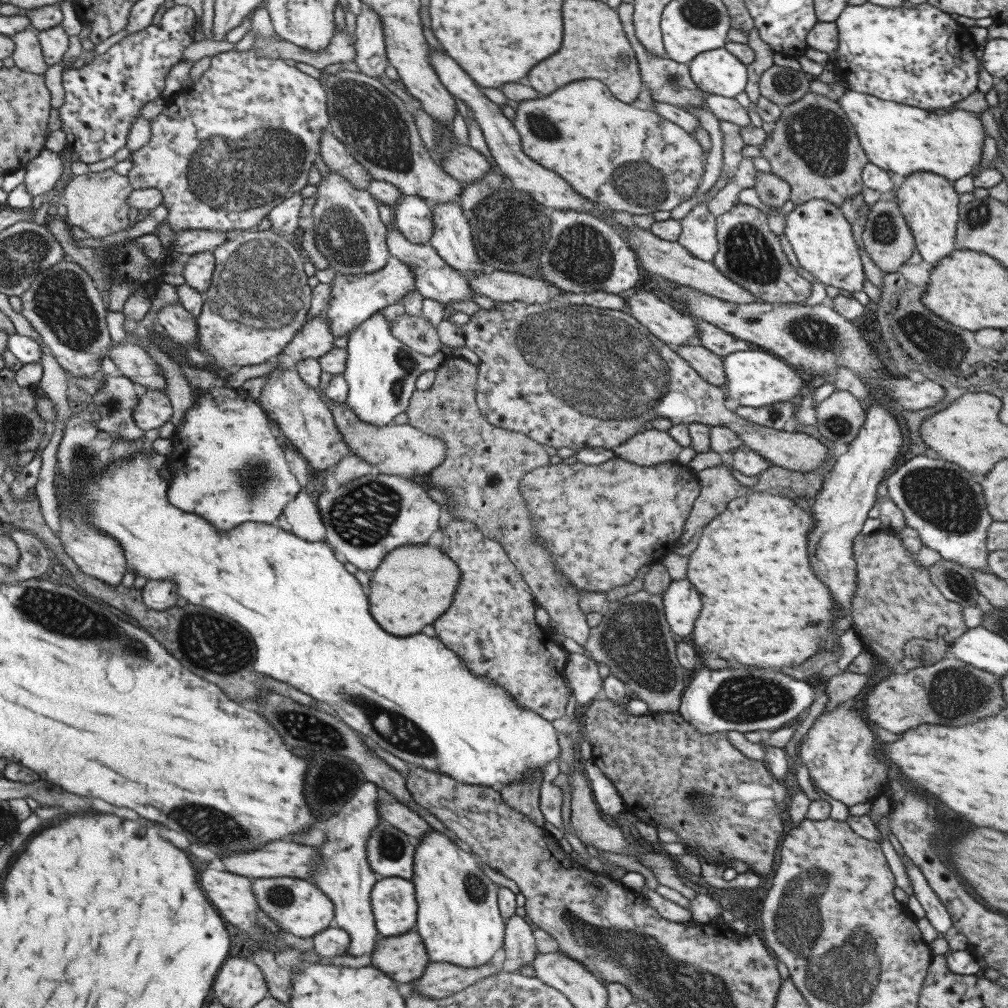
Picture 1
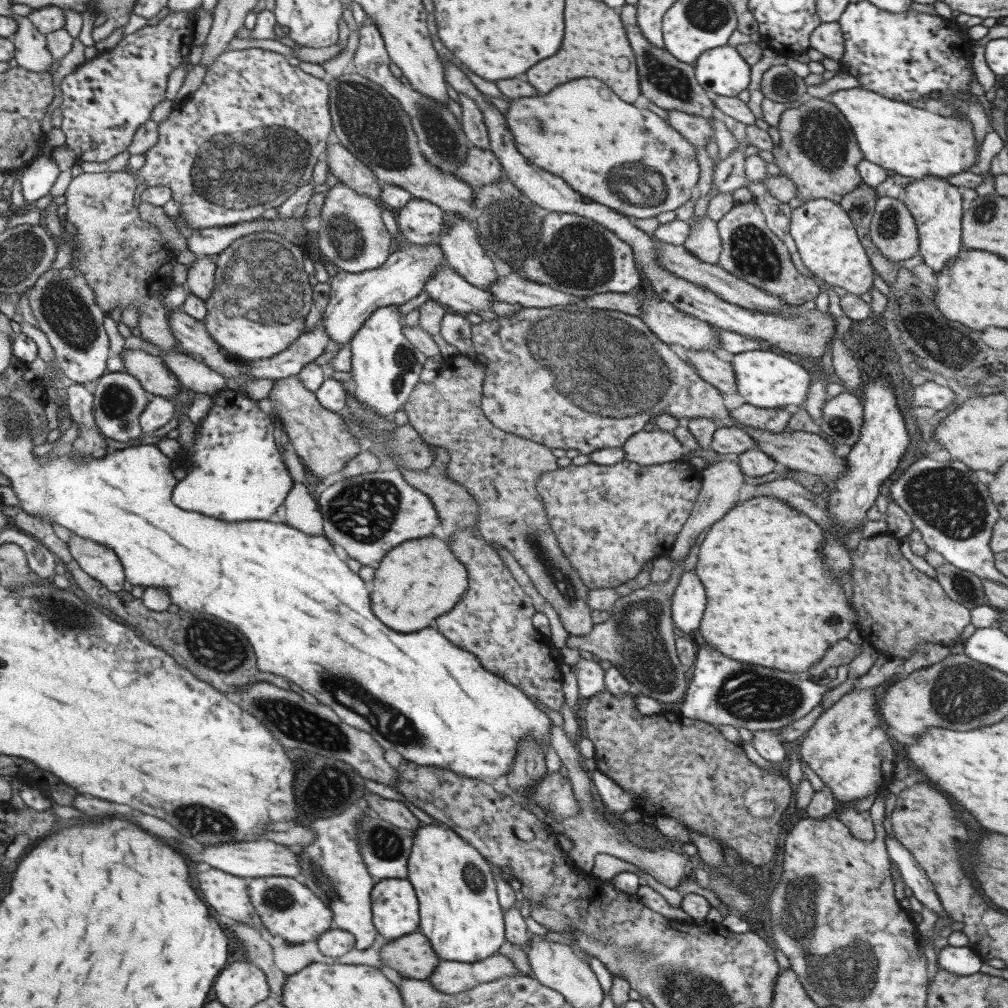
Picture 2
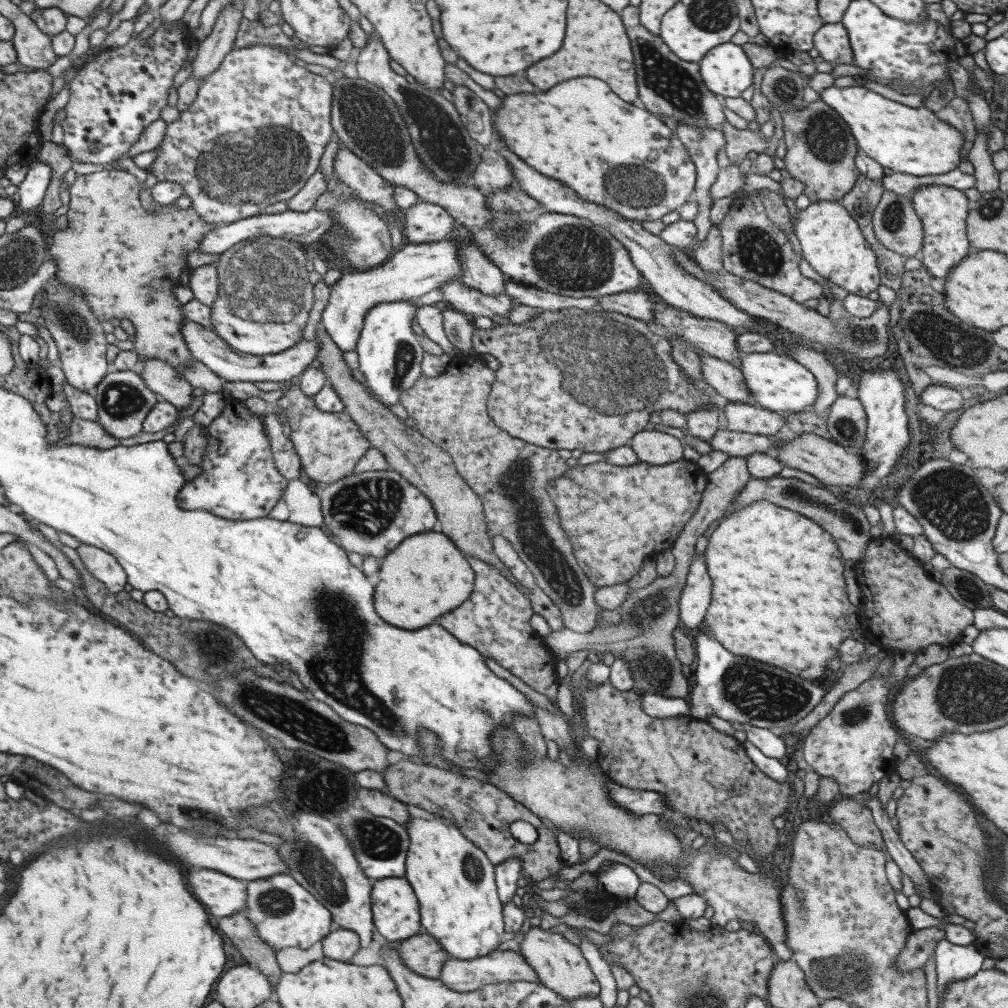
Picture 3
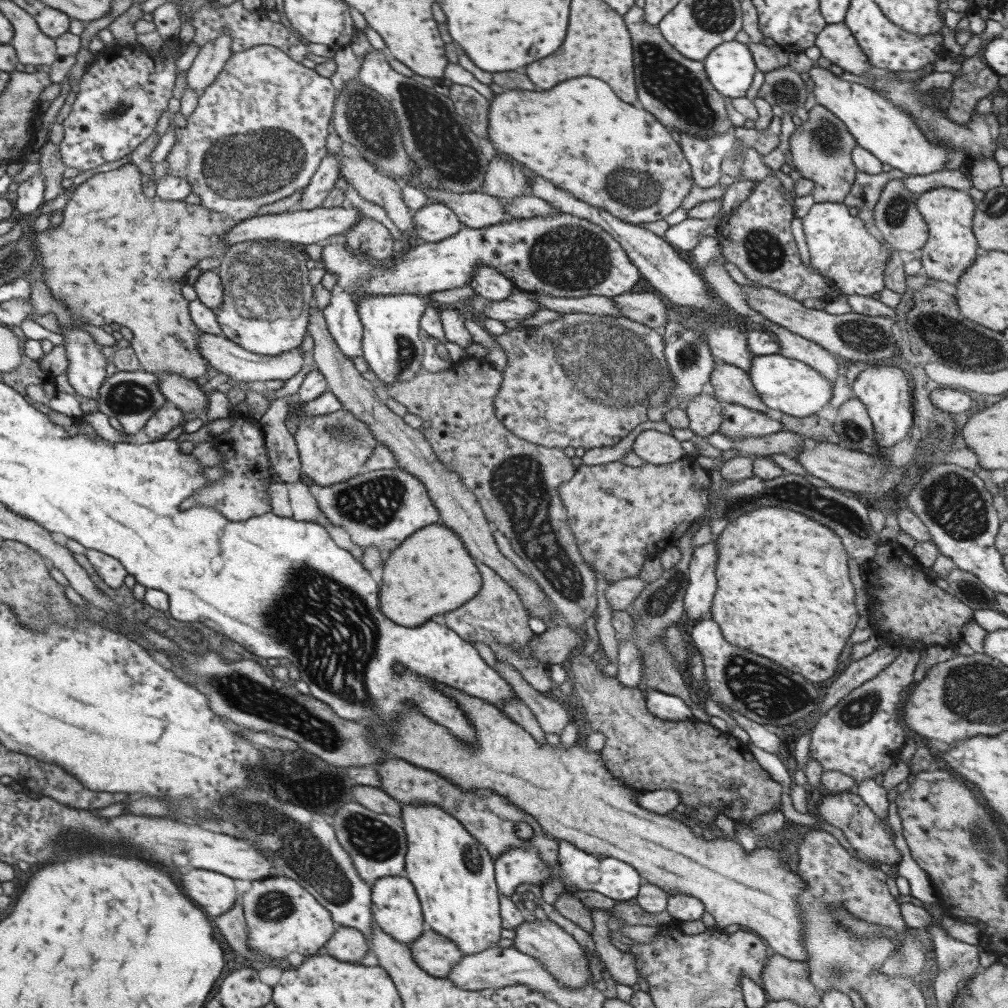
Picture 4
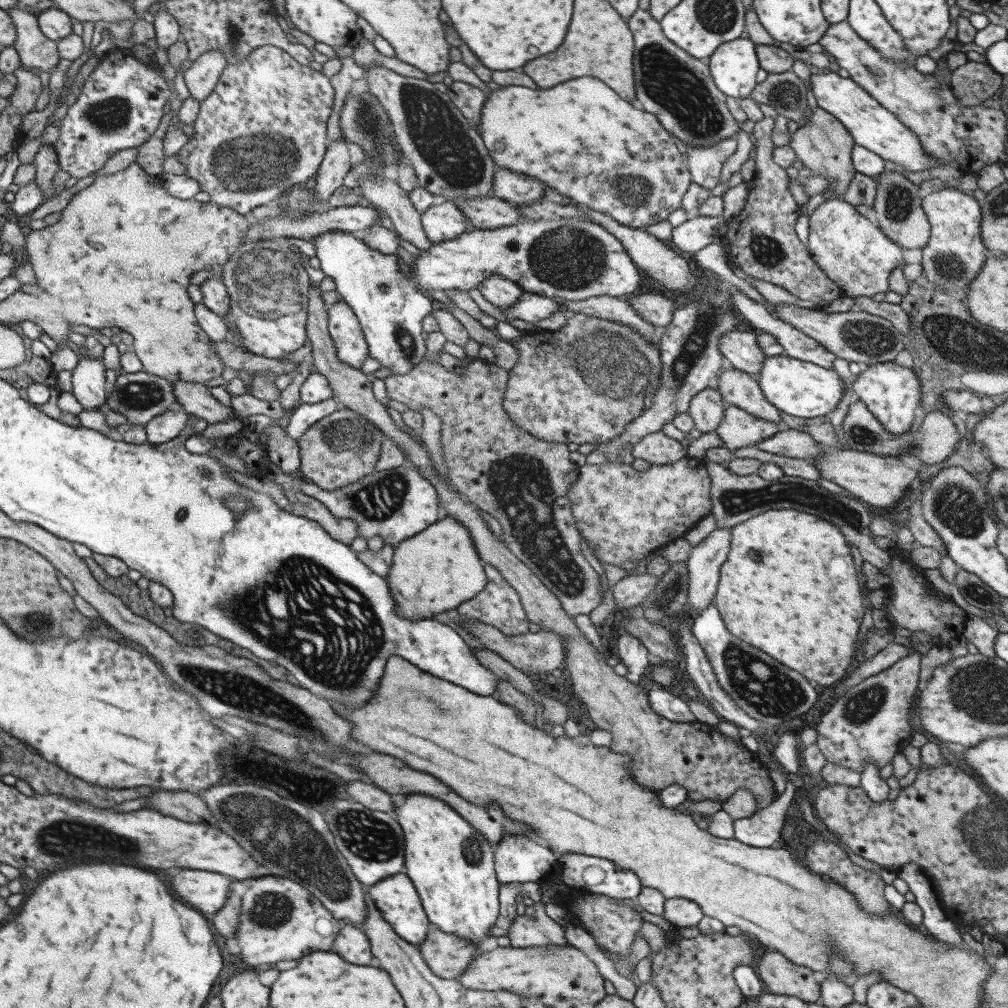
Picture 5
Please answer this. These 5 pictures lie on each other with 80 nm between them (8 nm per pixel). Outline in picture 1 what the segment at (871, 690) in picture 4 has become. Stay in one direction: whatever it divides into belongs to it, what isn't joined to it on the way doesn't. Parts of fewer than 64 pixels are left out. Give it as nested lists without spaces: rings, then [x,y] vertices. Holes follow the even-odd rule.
[[[859,700],[840,702],[834,709],[821,713],[804,734],[797,755],[805,765],[808,778],[827,796],[851,807],[859,802],[871,802],[887,782],[887,764],[877,752],[875,736],[867,726],[866,716],[859,712]]]

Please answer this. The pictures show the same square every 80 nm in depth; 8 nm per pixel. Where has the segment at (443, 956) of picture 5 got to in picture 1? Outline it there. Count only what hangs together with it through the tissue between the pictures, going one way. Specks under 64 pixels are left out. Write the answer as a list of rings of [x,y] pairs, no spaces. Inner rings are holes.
[[[414,930],[398,934],[396,937],[382,937],[375,942],[371,966],[385,973],[393,980],[397,980],[397,982],[408,983],[417,980],[423,974],[423,969],[426,968],[428,963],[421,939]]]

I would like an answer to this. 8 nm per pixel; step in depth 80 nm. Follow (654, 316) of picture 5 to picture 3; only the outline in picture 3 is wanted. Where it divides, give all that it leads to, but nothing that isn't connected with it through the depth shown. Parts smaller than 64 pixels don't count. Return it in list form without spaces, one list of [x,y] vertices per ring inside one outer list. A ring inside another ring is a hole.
[[[625,291],[598,298],[598,308],[624,314],[643,322],[654,320],[655,302],[642,291]]]

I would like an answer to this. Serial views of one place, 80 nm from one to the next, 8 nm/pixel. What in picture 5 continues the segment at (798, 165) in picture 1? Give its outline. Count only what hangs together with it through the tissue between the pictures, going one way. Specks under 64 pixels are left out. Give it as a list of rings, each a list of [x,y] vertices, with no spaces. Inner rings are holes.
[[[817,107],[808,111],[800,127],[790,134],[788,145],[793,149],[797,161],[809,168],[811,175],[825,175],[828,178],[830,185],[821,193],[829,195],[830,198],[841,198],[855,174],[850,159],[855,144],[843,125],[831,114]]]

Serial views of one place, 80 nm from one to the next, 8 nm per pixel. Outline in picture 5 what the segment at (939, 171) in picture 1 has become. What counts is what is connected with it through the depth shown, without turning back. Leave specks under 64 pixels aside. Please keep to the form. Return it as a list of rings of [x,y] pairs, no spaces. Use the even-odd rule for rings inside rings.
[[[830,70],[812,71],[809,83],[817,106],[831,114],[843,125],[855,145],[870,150],[883,160],[901,164],[913,172],[935,166],[934,160],[922,151],[917,137],[902,122],[899,122],[894,114],[885,110],[849,77],[842,78]]]

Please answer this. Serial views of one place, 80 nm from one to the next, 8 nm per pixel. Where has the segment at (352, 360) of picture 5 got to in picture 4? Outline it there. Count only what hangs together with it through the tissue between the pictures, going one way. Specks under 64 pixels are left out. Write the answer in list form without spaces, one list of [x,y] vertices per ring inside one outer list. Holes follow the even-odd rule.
[[[543,214],[528,219],[505,220],[472,229],[462,226],[455,234],[437,242],[409,243],[405,246],[401,258],[393,260],[393,267],[382,269],[378,274],[360,282],[356,288],[343,288],[335,284],[330,291],[330,299],[322,310],[326,330],[341,353],[351,360],[361,357],[362,325],[356,314],[356,298],[363,295],[418,294],[423,297],[433,292],[466,286],[478,266],[490,266],[508,278],[521,291],[539,292],[547,296],[561,298],[582,297],[585,295],[606,296],[612,298],[629,292],[639,282],[638,270],[631,264],[620,244],[600,226],[582,218],[565,214]]]

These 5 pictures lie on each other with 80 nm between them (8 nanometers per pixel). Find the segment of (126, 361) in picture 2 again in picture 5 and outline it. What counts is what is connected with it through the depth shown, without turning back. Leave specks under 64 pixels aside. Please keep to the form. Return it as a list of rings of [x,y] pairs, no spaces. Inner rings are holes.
[[[178,380],[173,385],[173,398],[179,408],[195,418],[203,418],[208,424],[239,418],[229,405],[221,404],[208,392],[204,383],[189,383]]]

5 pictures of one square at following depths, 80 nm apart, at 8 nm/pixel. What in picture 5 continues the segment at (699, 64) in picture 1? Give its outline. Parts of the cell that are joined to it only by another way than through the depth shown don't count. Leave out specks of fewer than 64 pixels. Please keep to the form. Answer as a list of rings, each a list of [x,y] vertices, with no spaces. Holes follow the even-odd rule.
[[[734,38],[729,42],[722,42],[705,60],[710,70],[714,85],[726,96],[743,99],[749,96],[756,85],[755,74],[759,67],[758,58],[755,54],[755,43],[748,38]]]

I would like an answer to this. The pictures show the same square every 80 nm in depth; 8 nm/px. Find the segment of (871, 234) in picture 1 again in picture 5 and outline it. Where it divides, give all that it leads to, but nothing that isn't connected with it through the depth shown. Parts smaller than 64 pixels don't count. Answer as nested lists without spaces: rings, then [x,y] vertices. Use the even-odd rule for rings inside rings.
[[[881,171],[873,177],[875,196],[869,214],[882,233],[903,248],[923,248],[930,235],[930,224],[921,206],[920,188],[896,171]]]

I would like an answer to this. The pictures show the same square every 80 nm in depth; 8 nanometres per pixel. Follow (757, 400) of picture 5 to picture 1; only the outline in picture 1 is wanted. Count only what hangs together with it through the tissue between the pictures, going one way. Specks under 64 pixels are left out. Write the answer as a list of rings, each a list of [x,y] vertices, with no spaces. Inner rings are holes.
[[[698,344],[679,345],[676,354],[685,360],[703,380],[717,387],[723,387],[726,384],[726,374],[723,371],[721,359],[710,350]]]

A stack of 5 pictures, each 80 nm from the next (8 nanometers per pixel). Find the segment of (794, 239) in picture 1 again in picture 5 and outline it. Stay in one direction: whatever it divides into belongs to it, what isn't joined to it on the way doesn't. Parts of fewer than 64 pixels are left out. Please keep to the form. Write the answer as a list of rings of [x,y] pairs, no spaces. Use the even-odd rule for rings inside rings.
[[[829,198],[809,214],[806,249],[813,262],[843,292],[844,296],[870,297],[888,290],[888,276],[904,264],[902,246],[887,238],[870,216],[861,216],[851,203]]]

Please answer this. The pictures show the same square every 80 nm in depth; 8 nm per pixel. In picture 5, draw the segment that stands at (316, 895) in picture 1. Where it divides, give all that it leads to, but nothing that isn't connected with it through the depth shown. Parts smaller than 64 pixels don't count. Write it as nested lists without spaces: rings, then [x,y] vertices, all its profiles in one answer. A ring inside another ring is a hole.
[[[261,876],[251,879],[247,890],[240,896],[238,923],[234,939],[239,947],[238,957],[247,966],[295,960],[316,951],[329,951],[339,932],[339,921],[309,891],[287,878]]]

